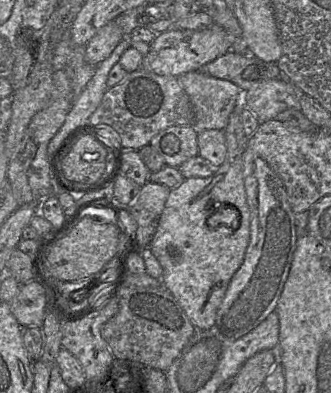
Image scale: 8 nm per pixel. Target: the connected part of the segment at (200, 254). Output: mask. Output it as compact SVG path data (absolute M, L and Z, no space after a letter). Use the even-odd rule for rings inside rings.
M242 100L230 114L224 130L227 155L223 164L216 168L209 177L192 177L171 189L164 209L159 218L156 233L149 245L153 255L162 266L162 284L167 288L182 307L190 322L196 329L207 330L215 325L217 310L222 303L231 278L241 266L250 239L250 210L246 200L243 175L243 153L247 148L248 138L243 131L241 121ZM230 208L233 215L233 228L225 225L210 228L208 217L215 209Z

